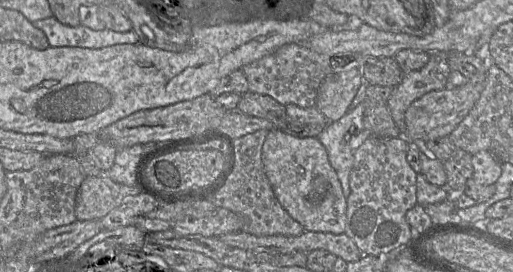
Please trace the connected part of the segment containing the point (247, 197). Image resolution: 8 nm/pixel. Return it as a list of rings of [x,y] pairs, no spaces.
[[[261,129],[233,139],[233,170],[227,177],[224,185],[214,194],[211,201],[218,207],[247,217],[247,233],[256,236],[298,236],[305,230],[279,203],[263,169],[262,147],[268,132],[269,130]]]

